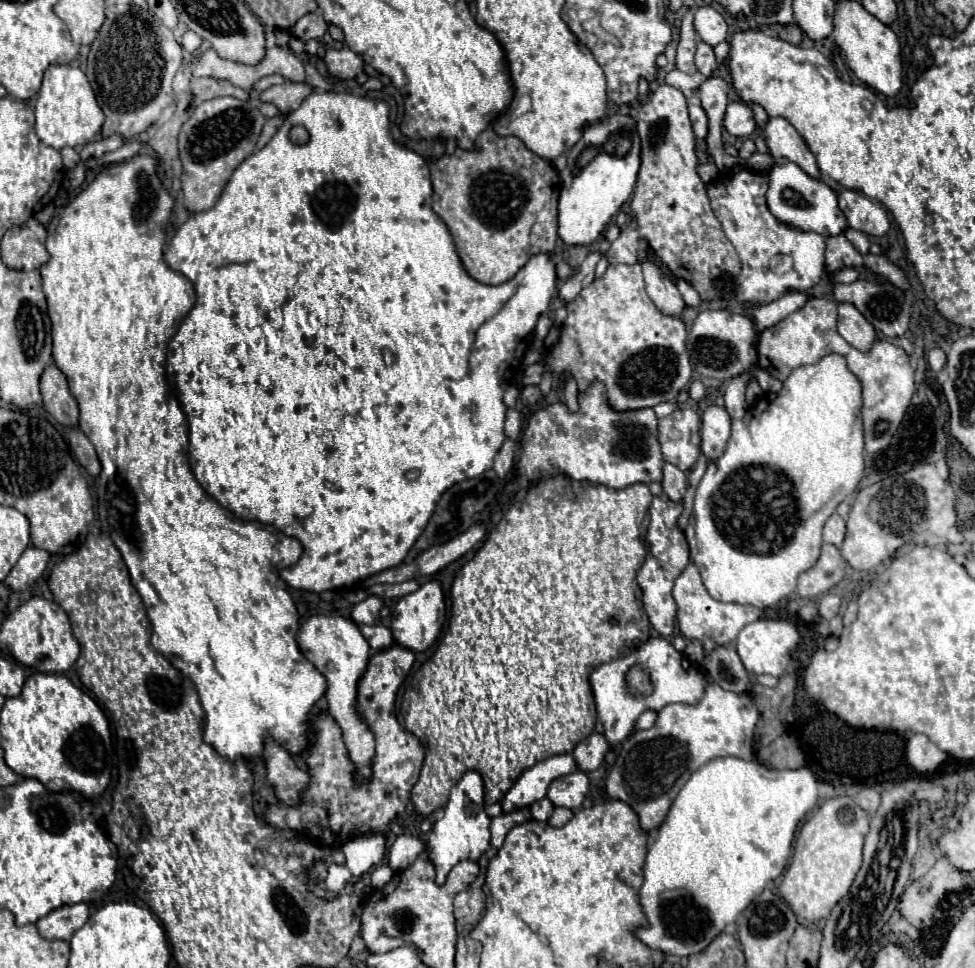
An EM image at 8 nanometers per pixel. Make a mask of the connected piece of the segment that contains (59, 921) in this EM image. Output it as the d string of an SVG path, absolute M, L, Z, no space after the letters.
M84 902L70 904L52 910L44 918L36 922L36 928L42 938L48 940L70 940L72 934L82 928L82 924L88 920L88 906Z

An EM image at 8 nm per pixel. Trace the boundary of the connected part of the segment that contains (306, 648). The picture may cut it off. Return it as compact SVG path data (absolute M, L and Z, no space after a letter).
M314 614L310 616L298 630L296 642L300 652L316 666L316 670L326 678L328 690L328 712L334 716L344 732L344 742L350 752L350 758L356 764L356 774L360 780L370 778L370 760L374 756L374 736L362 724L362 718L356 712L356 686L366 670L368 656L370 656L370 646L366 644L366 638L360 634L358 626L352 620L346 620L342 616L322 616Z

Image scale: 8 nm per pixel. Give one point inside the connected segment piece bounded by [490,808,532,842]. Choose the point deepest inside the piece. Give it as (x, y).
(501, 825)

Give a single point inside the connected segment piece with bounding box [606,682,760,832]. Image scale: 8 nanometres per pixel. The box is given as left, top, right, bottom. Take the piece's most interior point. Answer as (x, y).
(652, 766)

